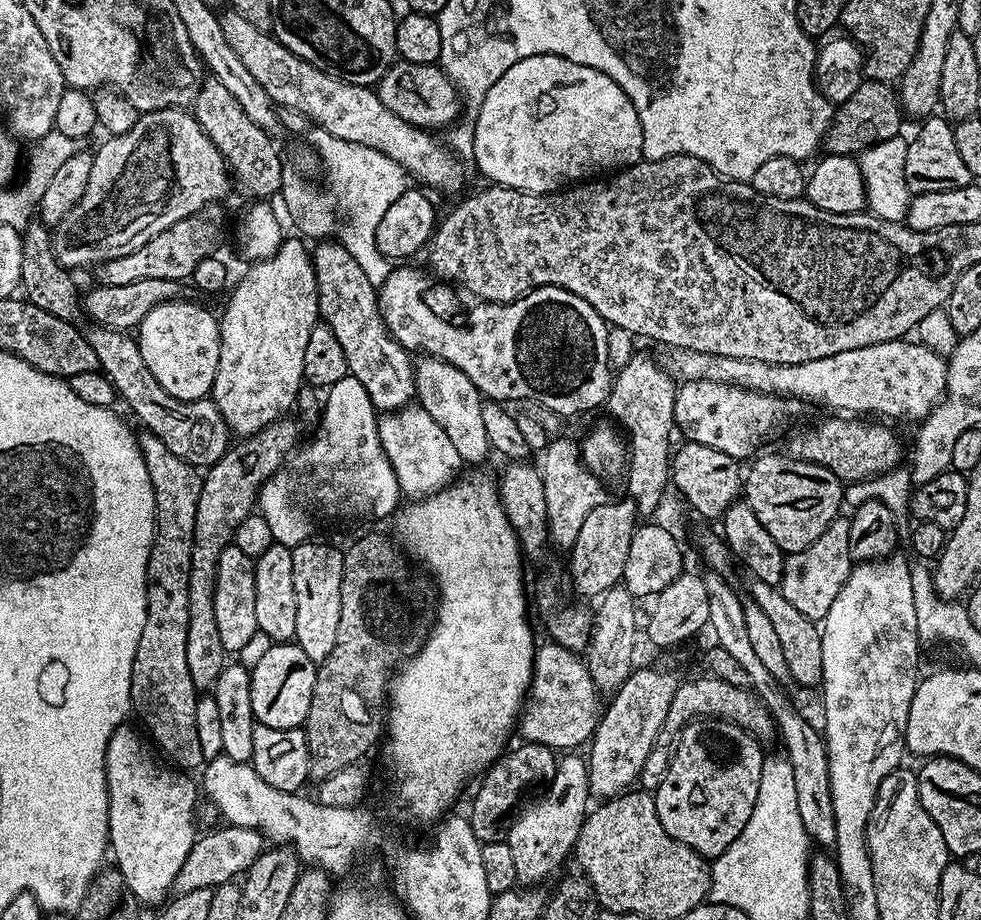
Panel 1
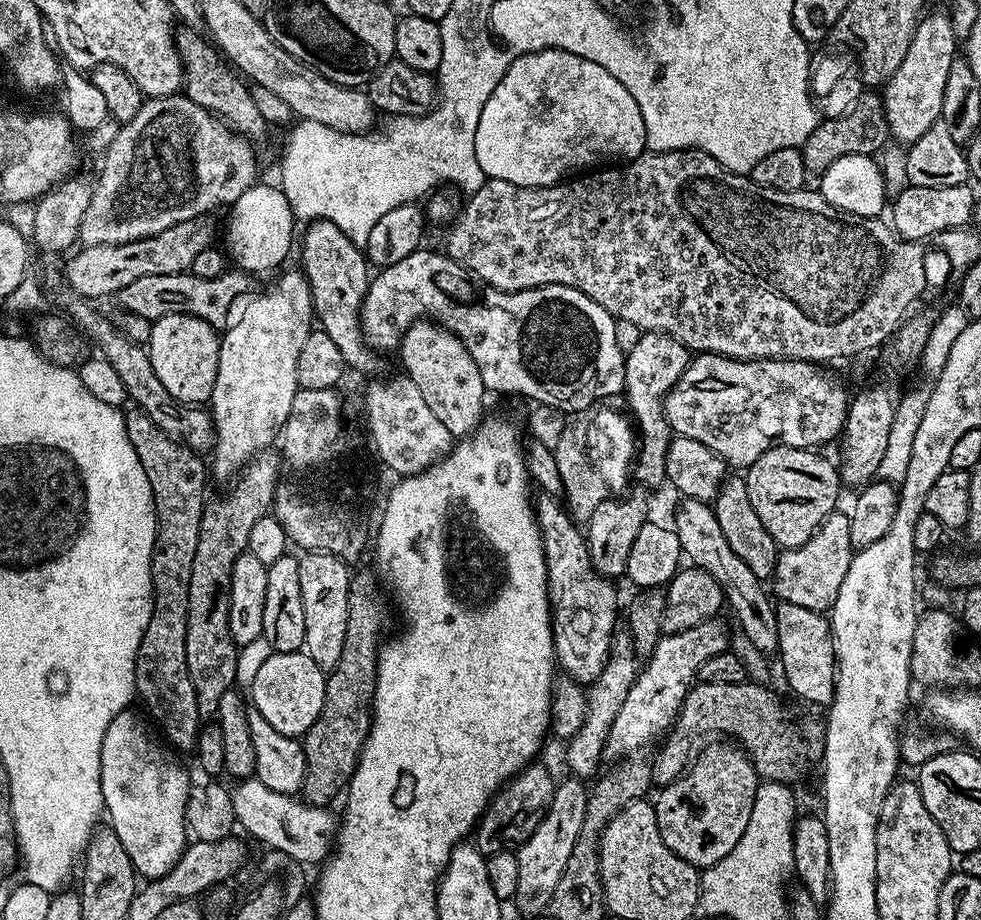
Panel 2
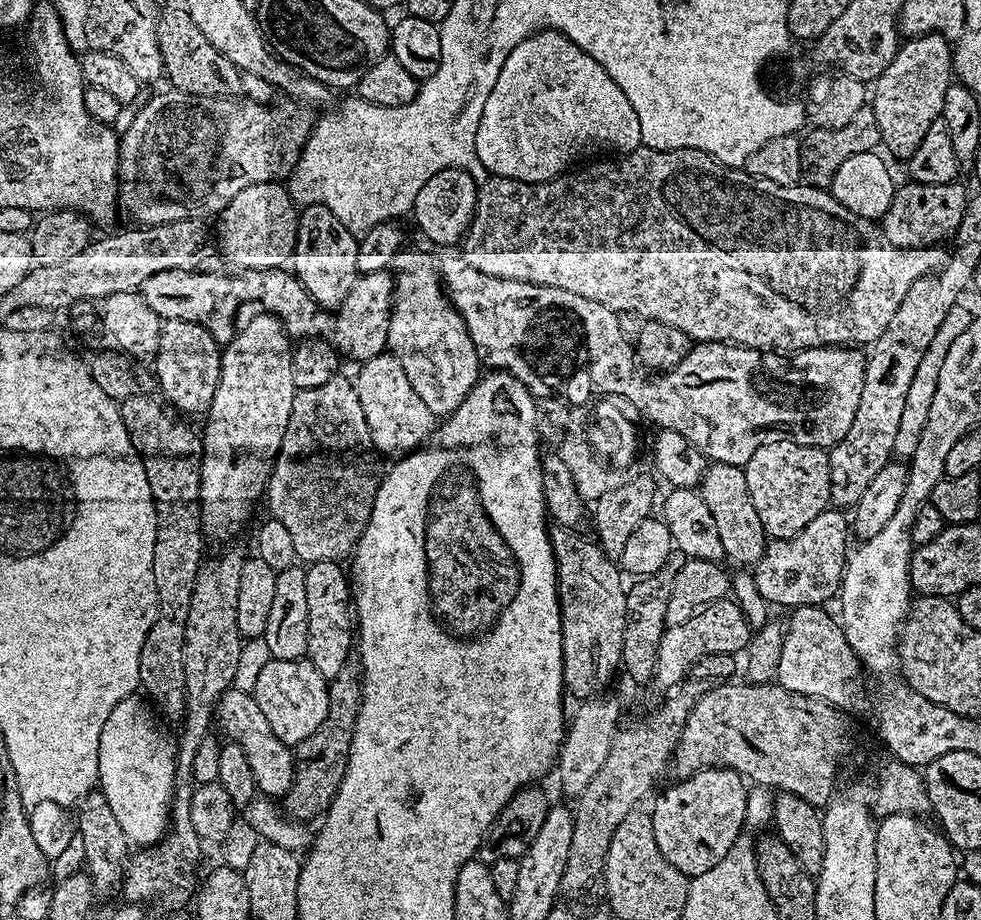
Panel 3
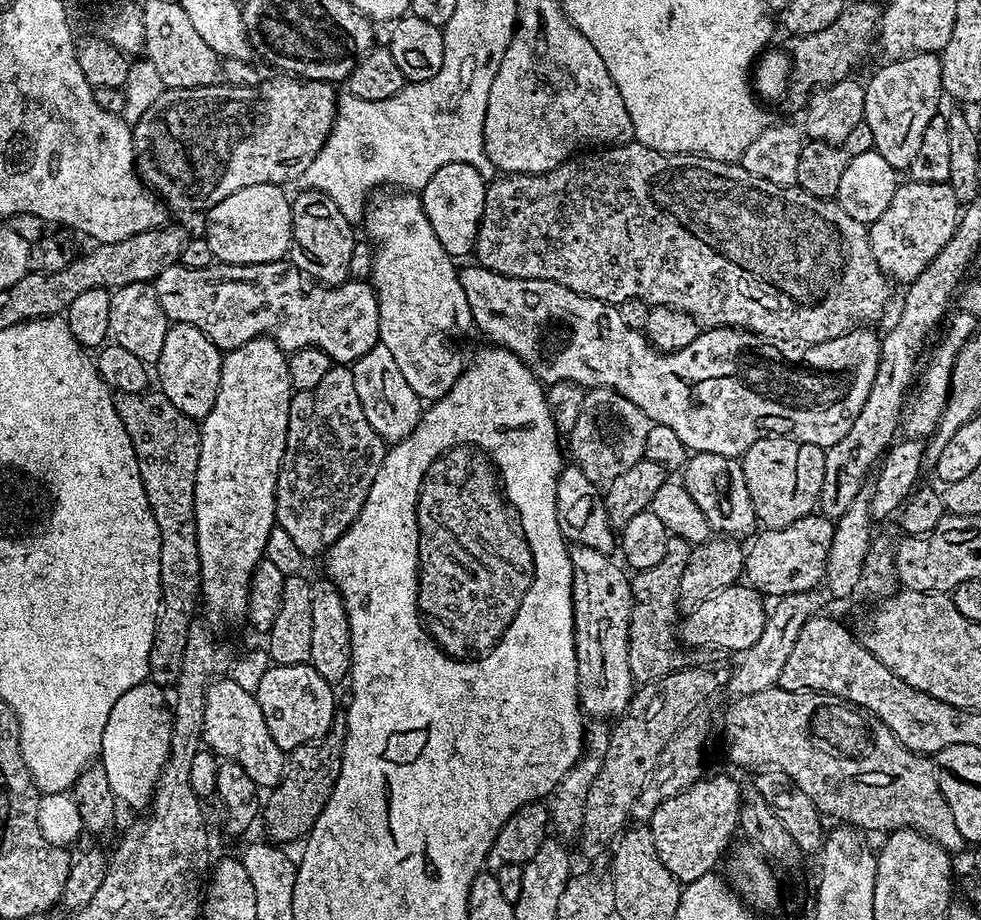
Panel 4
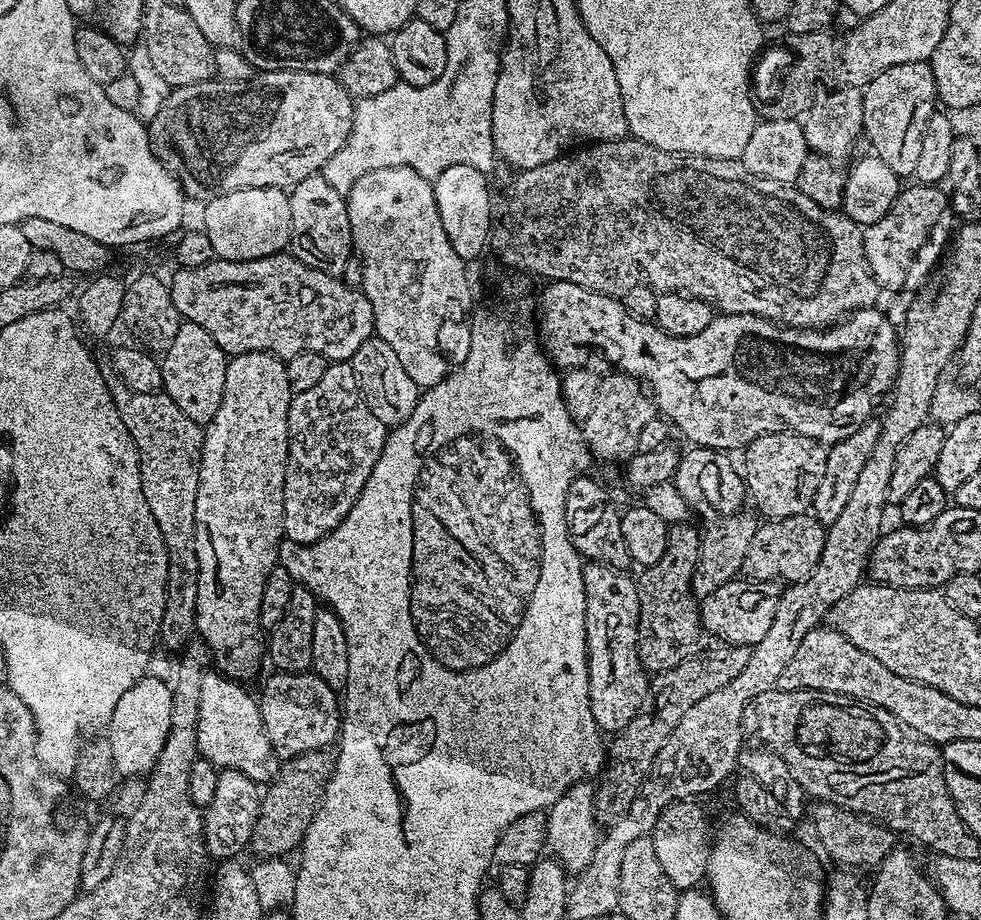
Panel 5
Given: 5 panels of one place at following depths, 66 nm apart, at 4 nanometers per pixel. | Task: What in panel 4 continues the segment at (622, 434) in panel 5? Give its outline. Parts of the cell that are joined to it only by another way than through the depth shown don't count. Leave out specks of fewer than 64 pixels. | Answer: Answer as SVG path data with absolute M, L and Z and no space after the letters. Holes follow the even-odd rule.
M593 388L585 395L584 404L581 406L581 412L577 418L577 426L574 432L576 445L572 448L573 454L576 455L573 456L575 463L585 470L597 468L598 471L605 472L605 477L608 478L630 470L630 466L634 466L639 460L644 459L646 434L652 429L652 426L653 423L649 420L648 415L638 406L634 406L634 402L630 402L630 398L615 392L612 388ZM606 410L610 410L612 420L628 424L628 428L632 430L630 434L632 434L634 444L614 442L610 448L610 444L606 442L606 430L600 426L600 416L606 416Z

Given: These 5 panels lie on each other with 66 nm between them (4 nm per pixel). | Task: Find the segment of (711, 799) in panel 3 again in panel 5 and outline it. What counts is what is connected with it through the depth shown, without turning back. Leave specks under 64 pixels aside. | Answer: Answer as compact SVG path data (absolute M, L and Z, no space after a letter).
M695 799L677 800L658 818L651 834L654 851L666 878L676 888L677 893L695 888L708 875L708 853L710 851L710 828L708 832L708 812Z

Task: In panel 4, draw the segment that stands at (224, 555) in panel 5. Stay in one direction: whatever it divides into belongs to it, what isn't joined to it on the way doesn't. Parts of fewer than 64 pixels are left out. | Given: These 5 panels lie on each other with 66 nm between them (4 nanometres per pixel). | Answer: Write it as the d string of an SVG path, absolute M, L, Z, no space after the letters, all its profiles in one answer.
M267 336L253 338L245 345L238 346L231 352L223 353L220 362L220 385L218 386L218 398L214 398L214 406L210 414L206 414L200 424L200 453L198 454L198 474L194 486L194 514L196 515L196 533L198 534L198 558L200 559L200 595L203 603L208 603L212 612L225 616L228 620L236 620L248 611L248 591L254 570L265 559L264 551L272 533L277 527L276 523L276 487L278 486L278 474L284 461L284 451L288 441L288 415L292 405L294 391L288 373L288 359L285 351L279 348L272 339Z

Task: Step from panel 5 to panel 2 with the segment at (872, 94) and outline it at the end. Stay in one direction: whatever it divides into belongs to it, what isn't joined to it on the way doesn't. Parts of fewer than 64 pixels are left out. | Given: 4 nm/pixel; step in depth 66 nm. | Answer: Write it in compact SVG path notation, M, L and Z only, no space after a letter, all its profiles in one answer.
M943 11L933 16L925 15L916 25L902 64L882 88L888 135L897 145L911 146L918 142L918 138L922 138L922 134L926 134L926 130L930 130L930 126L940 119L946 78L957 58L958 41L950 18Z

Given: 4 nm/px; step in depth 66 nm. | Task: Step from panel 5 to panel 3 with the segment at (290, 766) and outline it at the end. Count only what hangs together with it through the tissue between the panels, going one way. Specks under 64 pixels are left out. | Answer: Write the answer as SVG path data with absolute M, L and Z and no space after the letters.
M341 674L328 685L328 709L326 718L322 718L322 726L310 734L301 744L295 745L296 776L292 780L290 790L282 797L282 811L289 820L309 822L323 817L331 806L333 798L342 786L342 778L346 774L352 731L360 709L361 681L349 674Z

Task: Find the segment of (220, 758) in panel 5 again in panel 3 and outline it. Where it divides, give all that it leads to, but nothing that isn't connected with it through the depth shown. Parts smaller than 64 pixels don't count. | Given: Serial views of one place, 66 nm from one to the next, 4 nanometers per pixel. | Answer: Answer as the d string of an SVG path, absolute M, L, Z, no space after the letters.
M229 688L220 695L220 701L216 703L214 724L225 732L231 743L242 746L246 750L246 758L250 761L250 770L254 770L257 789L265 797L282 798L290 790L292 780L296 776L296 761L294 752L289 745L284 744L270 730L270 722L266 722L266 714L258 707L255 695L251 692L243 692L237 688Z

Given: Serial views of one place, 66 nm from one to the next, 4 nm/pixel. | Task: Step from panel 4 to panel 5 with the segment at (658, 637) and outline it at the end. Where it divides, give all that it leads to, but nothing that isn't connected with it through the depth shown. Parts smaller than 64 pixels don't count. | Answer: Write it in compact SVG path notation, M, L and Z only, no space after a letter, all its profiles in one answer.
M681 522L673 524L668 530L668 545L666 554L654 562L654 566L643 569L638 576L638 602L640 603L640 624L636 628L636 645L638 646L638 658L642 666L650 674L665 672L678 662L682 662L688 656L697 651L696 643L702 637L700 626L700 606L697 597L692 594L692 579L694 578L694 566L698 562L698 546L701 533L691 528L691 523Z

